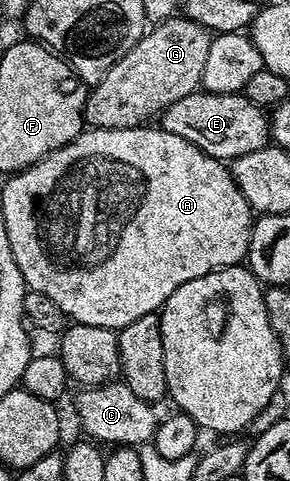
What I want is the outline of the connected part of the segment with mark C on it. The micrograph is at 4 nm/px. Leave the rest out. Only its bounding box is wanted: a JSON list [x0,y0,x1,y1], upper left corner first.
[77,382,159,446]

